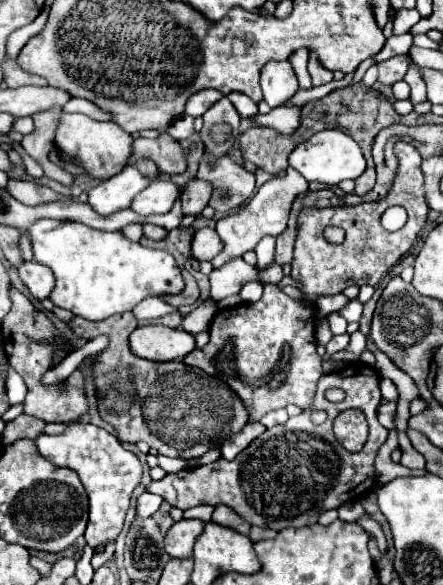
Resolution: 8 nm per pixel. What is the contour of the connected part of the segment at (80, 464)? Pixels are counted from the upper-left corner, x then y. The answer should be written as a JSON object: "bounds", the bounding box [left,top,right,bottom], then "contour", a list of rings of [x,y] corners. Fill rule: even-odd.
{"bounds":[35,421,143,549],"contour":[[[83,421],[69,423],[65,433],[57,437],[39,435],[35,443],[39,447],[39,453],[47,461],[51,461],[57,467],[73,469],[79,475],[89,497],[89,523],[85,529],[87,545],[95,549],[97,545],[107,545],[109,539],[115,539],[123,527],[131,493],[141,483],[143,465],[137,459],[137,455],[123,449],[121,443],[105,429]]]}

